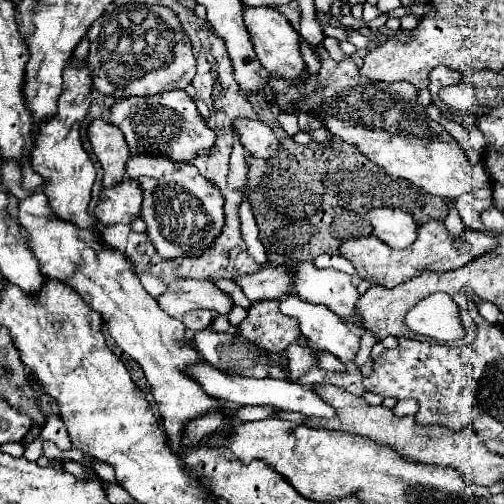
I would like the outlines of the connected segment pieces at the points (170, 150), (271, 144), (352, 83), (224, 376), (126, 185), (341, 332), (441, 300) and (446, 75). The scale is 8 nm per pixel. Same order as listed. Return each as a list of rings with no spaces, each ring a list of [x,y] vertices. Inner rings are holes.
[[[169,91],[153,97],[129,97],[111,107],[109,123],[119,127],[133,153],[169,157],[175,163],[191,163],[199,151],[209,153],[215,145],[215,131],[207,125],[185,91]]]
[[[239,119],[233,123],[235,133],[239,135],[241,143],[253,157],[271,159],[279,153],[279,141],[273,133],[273,129],[261,121],[251,119]]]
[[[327,51],[321,53],[321,69],[319,69],[319,87],[311,97],[307,97],[303,103],[297,105],[297,111],[311,111],[319,115],[325,121],[325,127],[341,137],[347,143],[353,143],[359,147],[361,153],[365,153],[373,163],[383,167],[389,175],[403,177],[411,181],[413,185],[419,185],[423,191],[447,199],[457,199],[471,189],[483,189],[491,187],[493,179],[489,169],[483,161],[477,165],[471,165],[465,157],[465,151],[461,145],[431,117],[427,117],[425,109],[417,103],[417,89],[407,81],[397,83],[383,83],[383,81],[369,81],[359,75],[359,67],[353,63],[353,59],[345,59],[341,63],[333,61]]]
[[[201,361],[199,365],[187,369],[187,373],[201,383],[201,387],[205,389],[205,393],[209,393],[211,397],[217,397],[221,401],[229,401],[229,403],[237,403],[237,405],[267,405],[273,409],[287,409],[287,411],[297,411],[303,415],[315,415],[315,417],[335,417],[335,409],[331,405],[327,405],[325,401],[321,401],[321,397],[317,397],[311,389],[305,389],[299,383],[293,383],[289,379],[273,379],[273,377],[265,377],[265,379],[249,379],[249,377],[241,377],[241,375],[229,375],[229,373],[221,373],[219,369],[213,369],[211,365],[205,365],[205,361]]]
[[[125,179],[113,189],[103,189],[99,205],[95,207],[95,217],[101,225],[133,223],[141,211],[141,187],[137,181]]]
[[[289,293],[283,299],[279,299],[279,311],[283,315],[289,315],[293,319],[299,321],[301,327],[301,335],[309,341],[311,347],[315,349],[325,349],[329,353],[333,353],[335,357],[339,357],[341,361],[351,361],[353,353],[357,353],[357,345],[359,345],[359,333],[353,333],[347,323],[333,313],[329,307],[325,305],[313,305],[305,299],[301,299],[297,293]]]
[[[433,293],[411,307],[405,315],[405,325],[415,333],[441,341],[457,341],[463,337],[459,309],[447,293]]]
[[[438,66],[429,73],[429,91],[431,91],[431,101],[437,105],[441,111],[447,112],[449,108],[443,105],[441,99],[439,99],[439,89],[442,87],[451,87],[451,84],[457,82],[453,85],[459,85],[463,83],[462,76],[459,72],[453,71],[445,66]]]

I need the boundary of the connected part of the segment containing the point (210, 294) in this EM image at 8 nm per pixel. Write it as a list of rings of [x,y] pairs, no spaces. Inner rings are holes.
[[[175,279],[167,285],[165,293],[157,297],[159,307],[175,317],[181,319],[185,313],[193,309],[211,309],[215,313],[227,315],[233,301],[229,295],[219,291],[213,281],[197,281],[197,279]]]

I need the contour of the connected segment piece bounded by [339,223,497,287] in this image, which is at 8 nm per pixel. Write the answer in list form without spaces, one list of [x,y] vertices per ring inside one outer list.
[[[425,223],[425,225],[419,227],[417,241],[413,245],[405,247],[405,249],[391,249],[389,245],[385,245],[375,235],[369,235],[369,237],[349,239],[347,243],[343,243],[339,247],[339,253],[341,255],[349,255],[349,261],[353,263],[353,267],[355,267],[355,271],[357,271],[357,275],[361,279],[367,279],[371,285],[393,287],[393,285],[401,285],[405,281],[417,277],[423,271],[445,273],[445,271],[459,269],[461,265],[465,265],[473,257],[479,257],[485,251],[493,251],[495,247],[497,247],[497,243],[491,237],[485,237],[483,233],[473,231],[473,229],[465,229],[465,243],[463,243],[463,247],[455,249],[443,223]]]

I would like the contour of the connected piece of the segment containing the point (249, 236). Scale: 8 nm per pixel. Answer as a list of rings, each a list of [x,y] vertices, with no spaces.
[[[243,197],[243,203],[239,205],[239,219],[241,219],[241,233],[243,233],[243,241],[249,249],[249,253],[253,255],[253,259],[263,265],[265,263],[265,249],[259,241],[259,229],[255,223],[255,215],[251,209],[251,201],[247,197]]]

